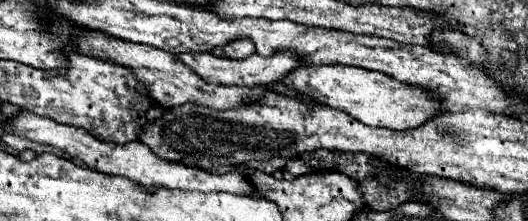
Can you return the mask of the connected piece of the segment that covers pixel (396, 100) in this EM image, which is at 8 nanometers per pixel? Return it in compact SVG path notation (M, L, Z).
M300 65L290 71L280 83L296 93L302 93L310 99L316 99L332 109L344 111L356 121L362 121L370 127L388 127L388 129L412 129L414 125L422 125L428 117L442 113L440 105L434 97L418 87L406 85L392 77L386 77L378 71L368 71L360 67L348 65Z

